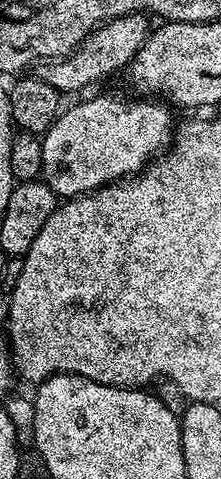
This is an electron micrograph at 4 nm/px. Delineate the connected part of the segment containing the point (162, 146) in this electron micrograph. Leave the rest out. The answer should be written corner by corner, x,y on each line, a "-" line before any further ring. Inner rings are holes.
93,96
74,108
66,107
45,131
41,176
58,198
84,196
118,178
136,174
168,149
175,135
170,109
164,103
156,104
153,98
137,99
141,100

